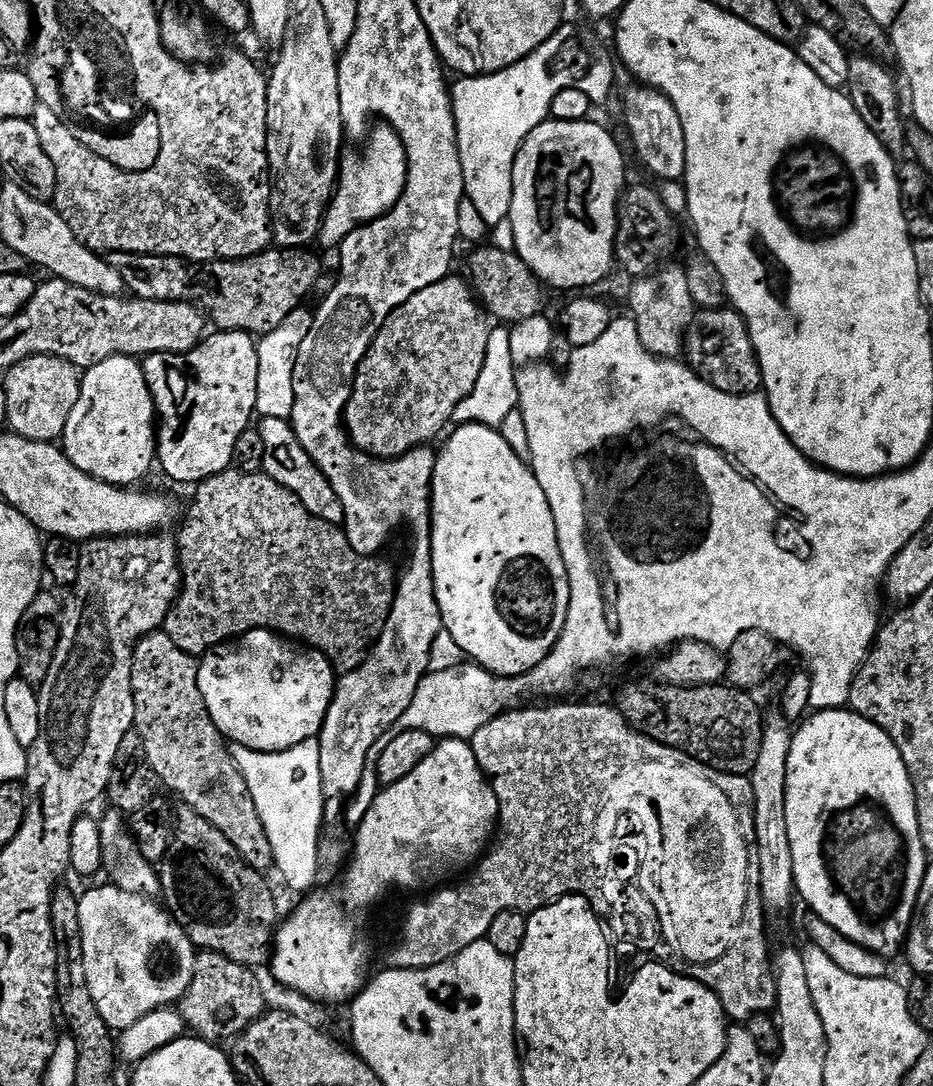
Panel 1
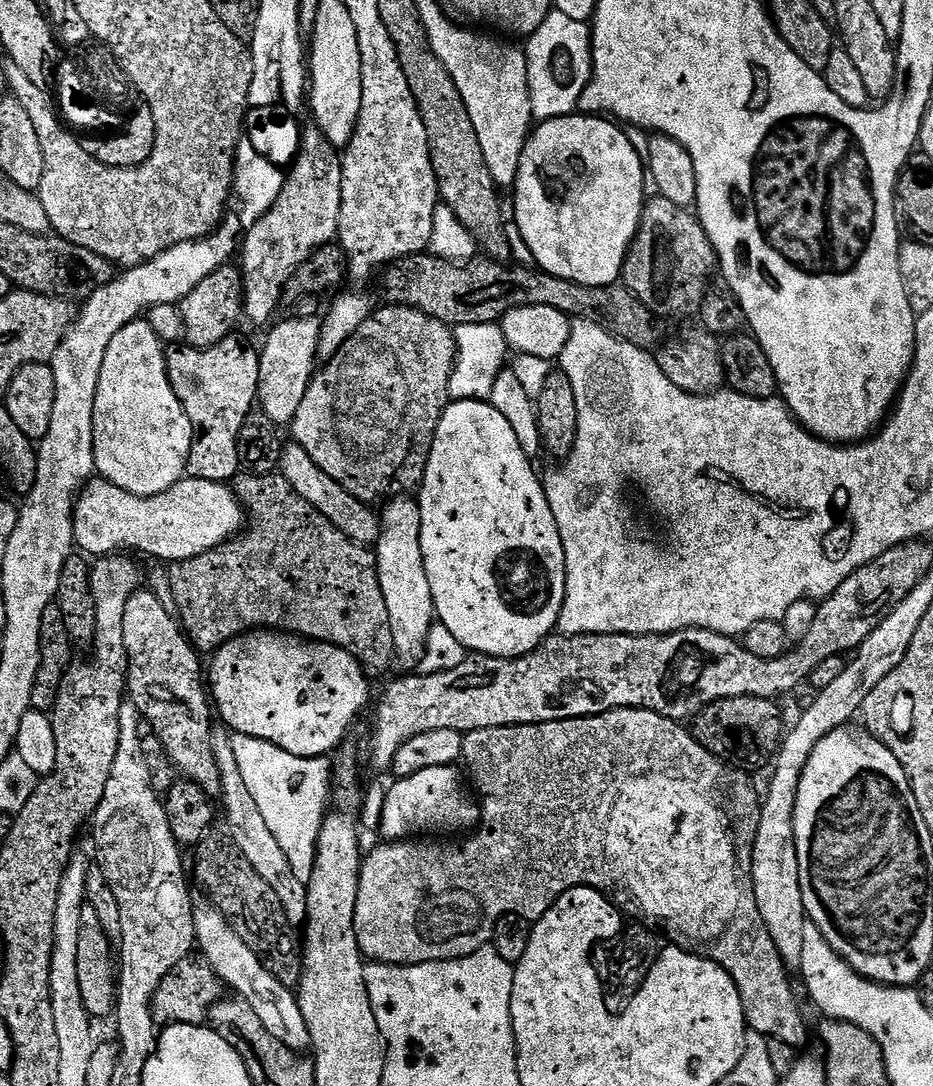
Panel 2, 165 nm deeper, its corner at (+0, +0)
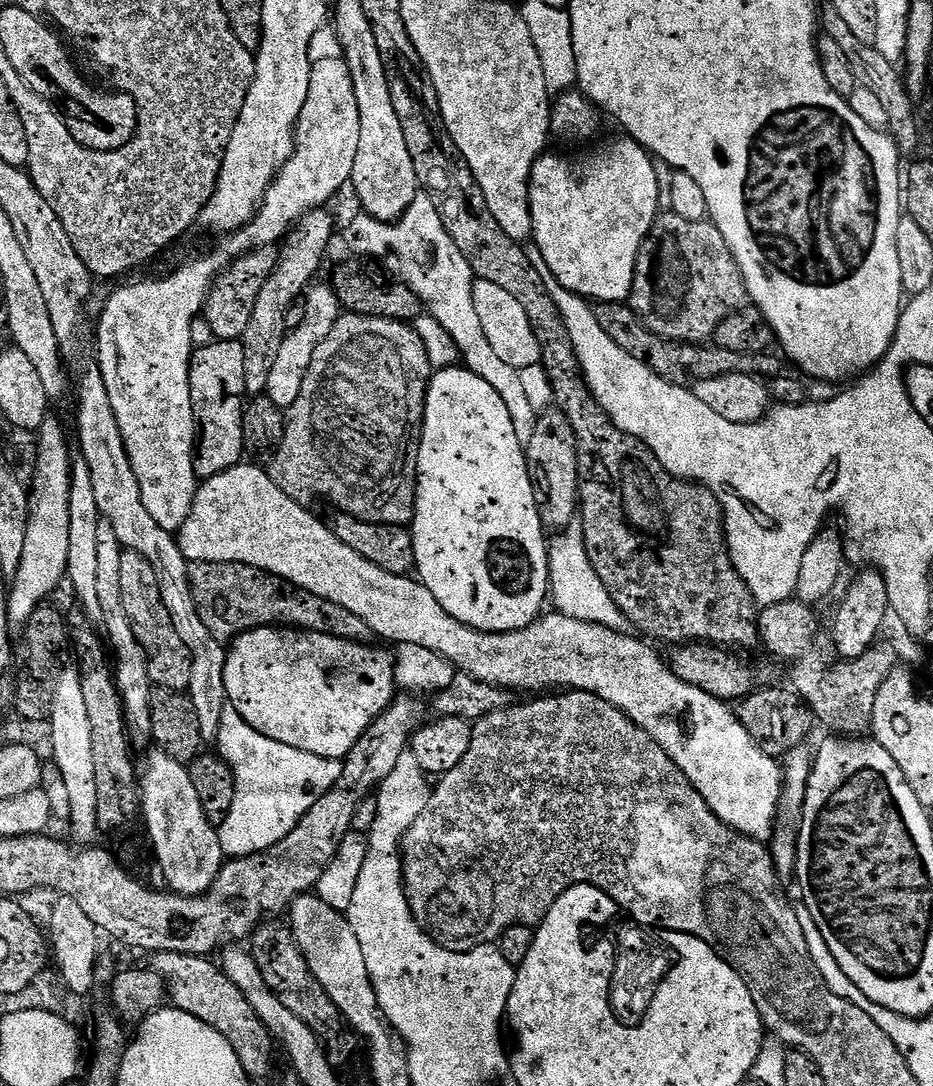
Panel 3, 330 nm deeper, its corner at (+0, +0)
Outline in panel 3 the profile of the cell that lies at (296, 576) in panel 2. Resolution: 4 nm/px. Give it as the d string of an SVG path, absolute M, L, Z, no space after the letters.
M192 562L188 566L188 577L194 594L194 606L198 606L198 614L202 622L206 622L206 630L210 630L210 634L214 634L214 638L221 642L231 642L255 628L273 626L287 626L302 632L317 632L357 642L369 639L370 633L362 618L266 570L245 564Z

